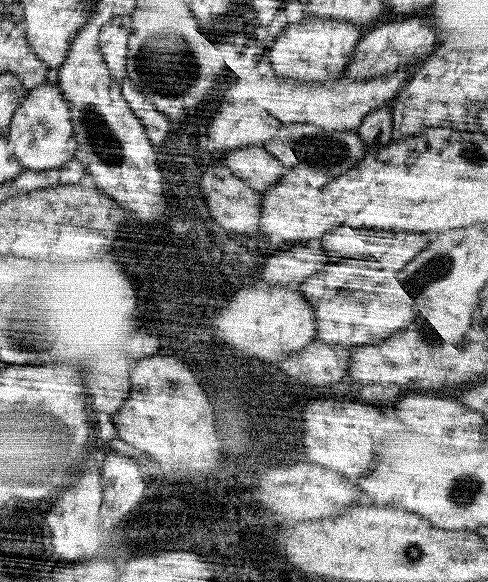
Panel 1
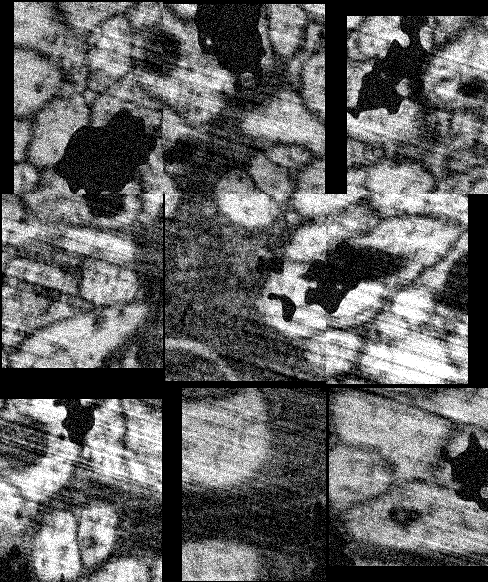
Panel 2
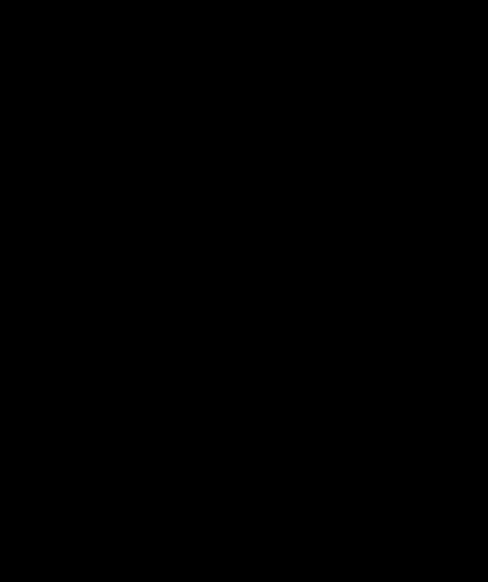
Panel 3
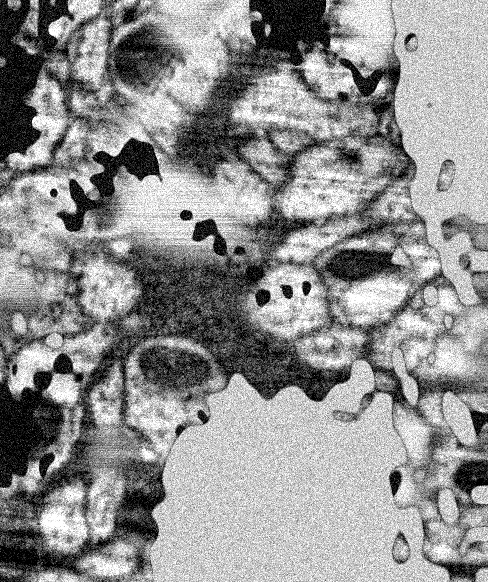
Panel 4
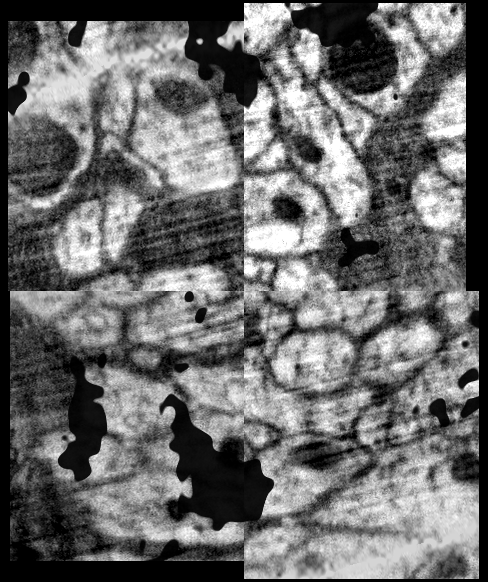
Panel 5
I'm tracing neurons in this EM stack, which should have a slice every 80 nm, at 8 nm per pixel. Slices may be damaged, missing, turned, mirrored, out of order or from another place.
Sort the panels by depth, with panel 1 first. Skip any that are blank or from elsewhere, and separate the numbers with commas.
1, 5, 4, 2

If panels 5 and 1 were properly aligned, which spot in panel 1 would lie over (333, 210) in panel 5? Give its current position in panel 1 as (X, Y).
(138, 217)

